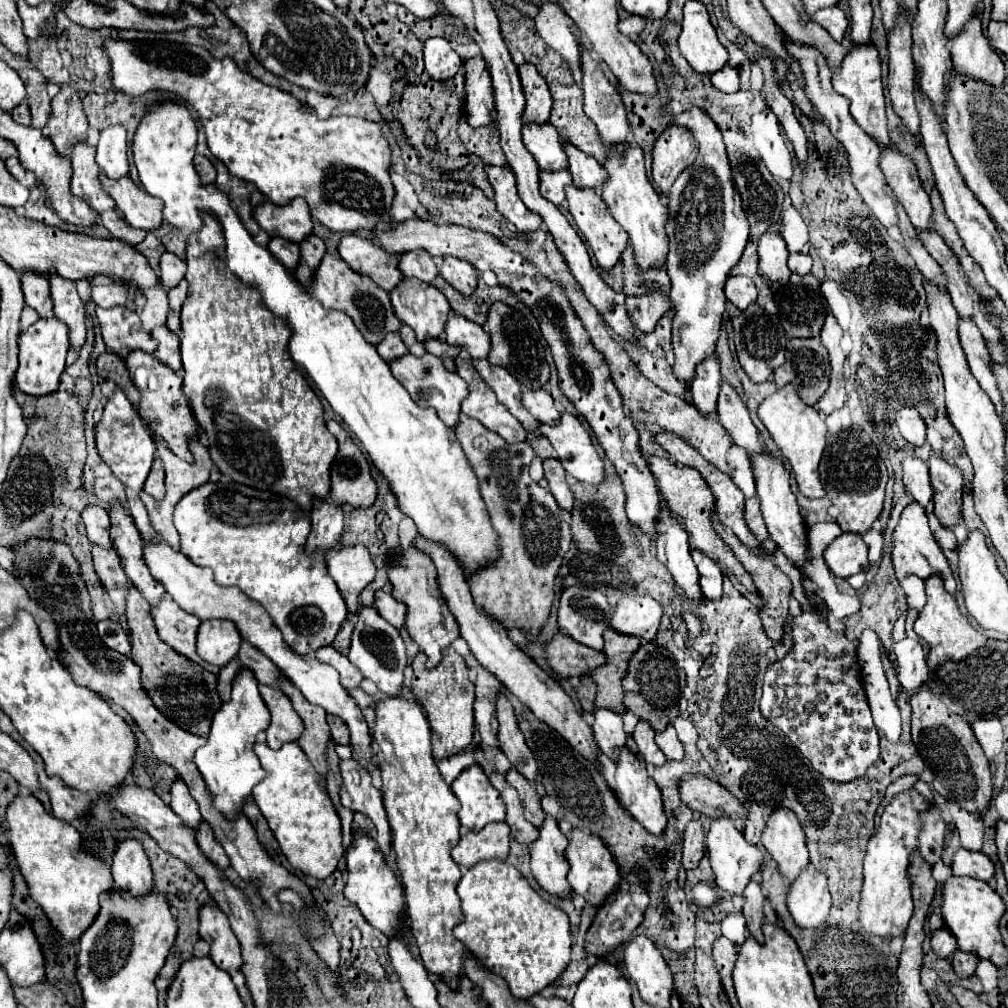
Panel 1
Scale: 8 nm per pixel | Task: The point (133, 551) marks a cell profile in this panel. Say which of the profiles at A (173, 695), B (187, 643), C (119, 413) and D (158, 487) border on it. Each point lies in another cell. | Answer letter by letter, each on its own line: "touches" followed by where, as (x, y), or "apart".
A: touches (142, 595)
B: touches (159, 602)
C: touches (134, 523)
D: apart

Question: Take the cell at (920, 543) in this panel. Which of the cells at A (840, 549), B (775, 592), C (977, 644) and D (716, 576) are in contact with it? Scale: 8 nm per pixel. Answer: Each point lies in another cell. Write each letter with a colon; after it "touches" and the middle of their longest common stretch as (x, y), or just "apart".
A: apart
B: apart
C: touches (943, 582)
D: apart

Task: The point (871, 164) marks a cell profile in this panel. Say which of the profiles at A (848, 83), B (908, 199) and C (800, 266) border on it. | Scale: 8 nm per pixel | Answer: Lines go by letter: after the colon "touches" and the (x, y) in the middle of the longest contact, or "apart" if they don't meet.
A: touches (851, 114)
B: touches (878, 165)
C: apart

